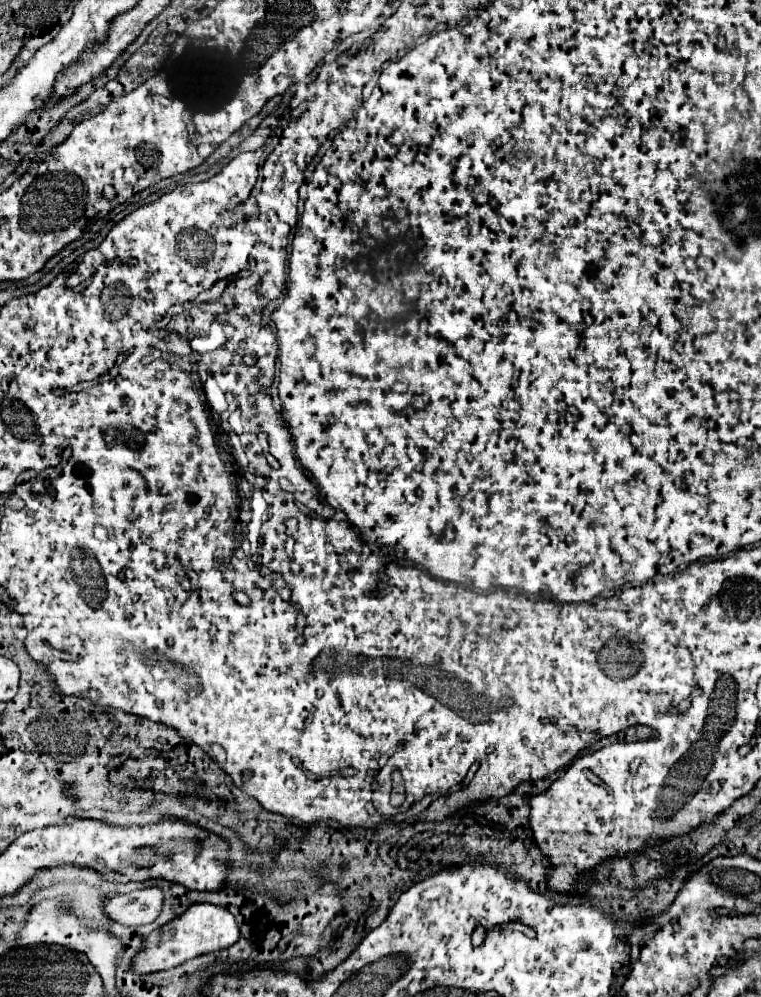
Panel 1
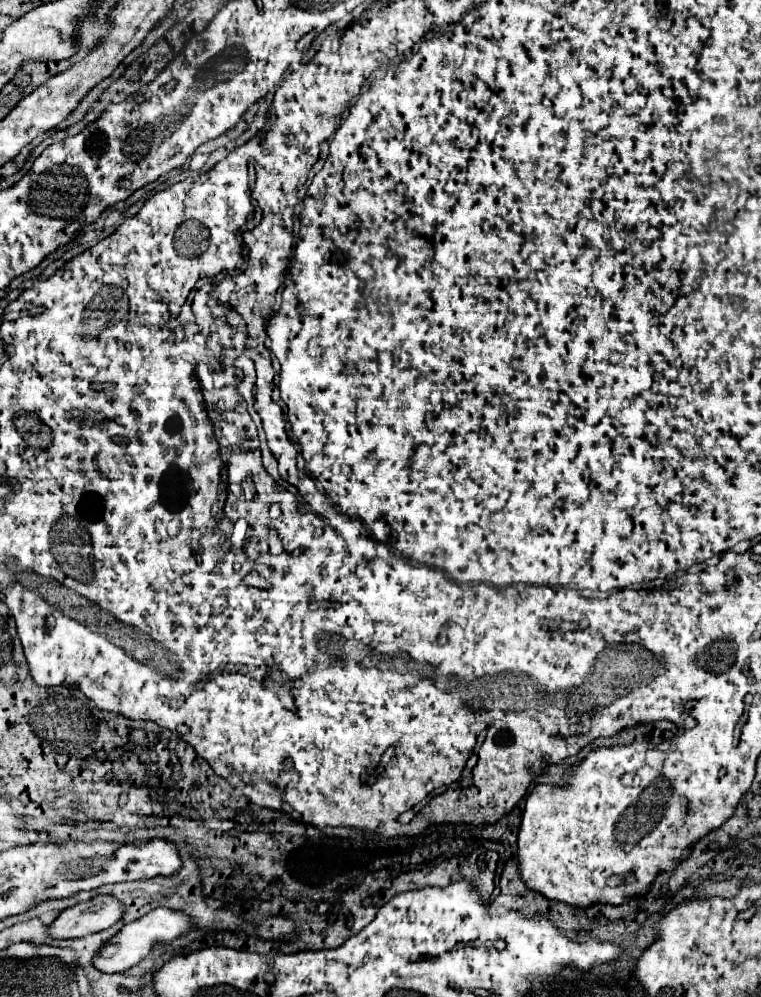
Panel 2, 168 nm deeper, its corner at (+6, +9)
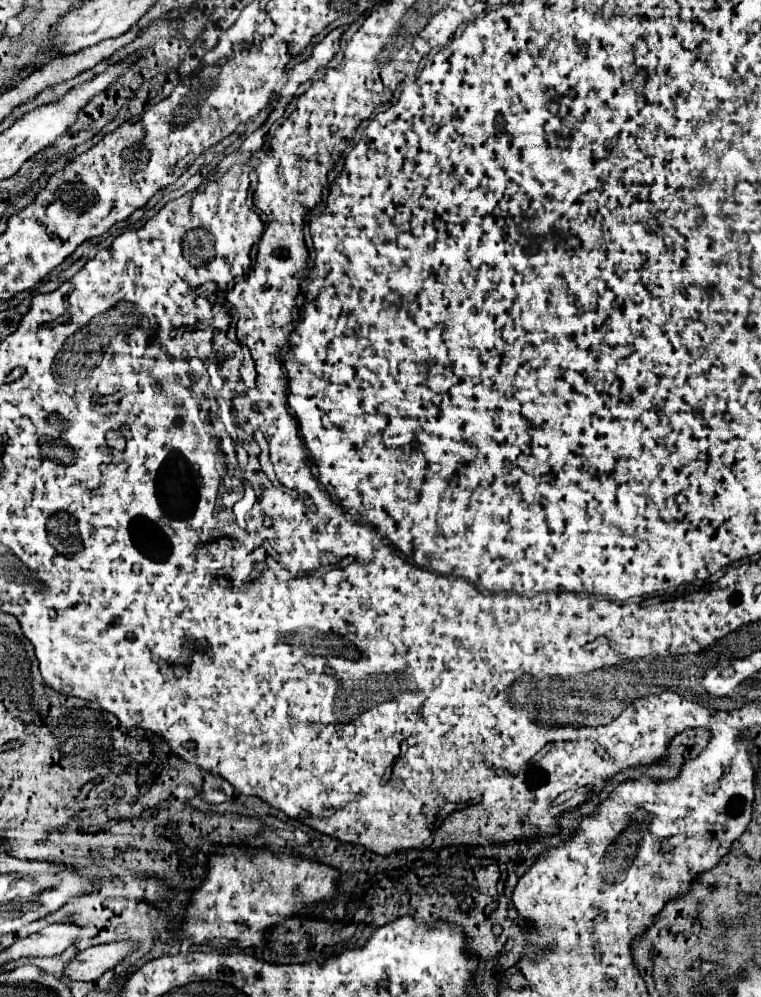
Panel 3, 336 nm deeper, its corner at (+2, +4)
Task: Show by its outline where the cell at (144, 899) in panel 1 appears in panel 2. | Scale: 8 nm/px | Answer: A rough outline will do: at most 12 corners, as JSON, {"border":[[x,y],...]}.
{"border":[[98,894],[60,912],[56,938],[80,938],[114,926],[126,904]]}

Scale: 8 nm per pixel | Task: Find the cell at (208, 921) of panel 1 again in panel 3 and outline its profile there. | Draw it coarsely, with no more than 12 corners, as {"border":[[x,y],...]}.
{"border":[[140,943],[78,951],[64,967],[72,981],[96,981]]}

